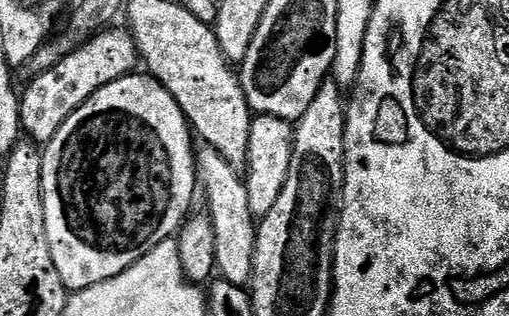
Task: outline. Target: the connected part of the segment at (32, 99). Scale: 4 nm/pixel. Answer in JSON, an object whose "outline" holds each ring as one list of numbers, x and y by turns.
{"outline":[[112,25,89,38,80,45,77,51,72,51,69,55,67,52,49,71,43,71,40,75,35,76,31,80,32,84,25,91,23,88,20,95,20,125,23,134,37,145,48,144,54,137,54,133,58,133,58,129,62,129,66,117,70,117,70,113,74,113,74,109,78,109,83,103,90,101,90,97,94,97,94,93,98,93,98,89,129,74,135,68,132,67,135,63,138,63,136,42,127,26]]}

